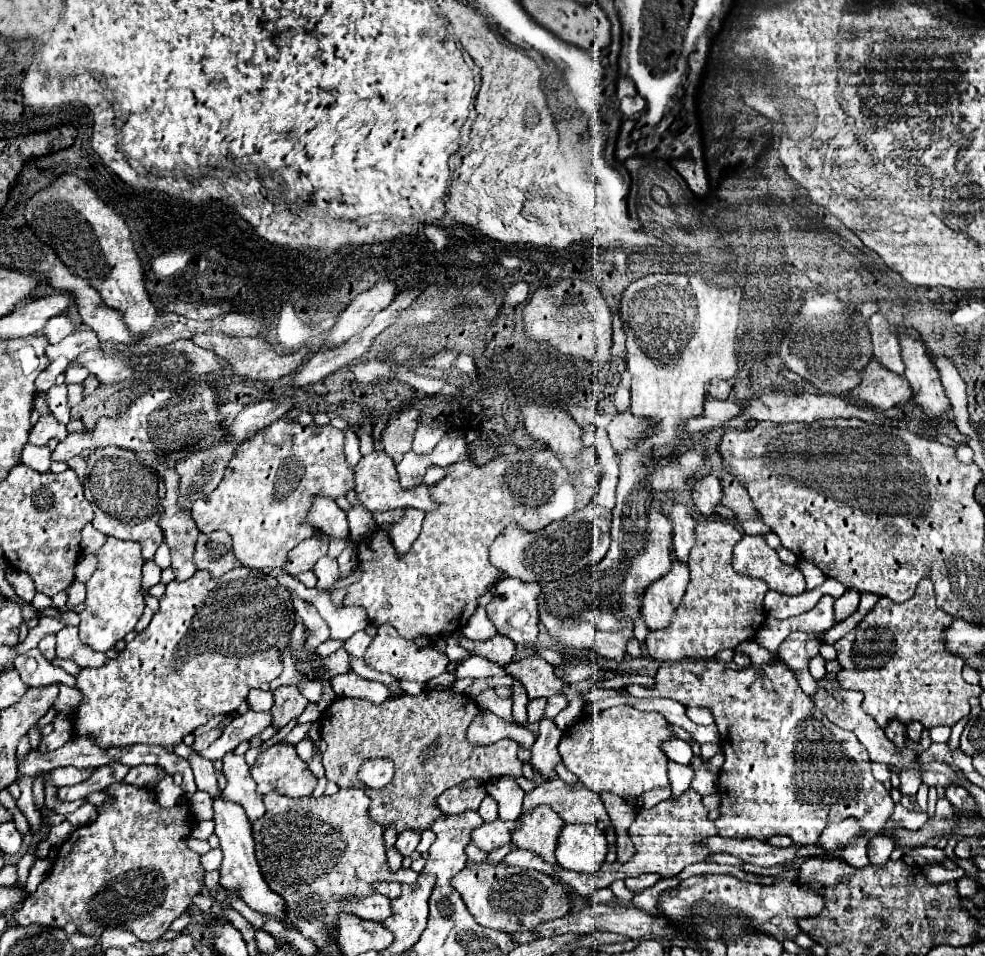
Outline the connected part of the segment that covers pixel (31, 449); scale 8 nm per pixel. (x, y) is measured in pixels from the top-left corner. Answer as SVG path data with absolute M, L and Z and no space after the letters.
M27 444L27 446L23 448L21 462L27 464L29 468L33 468L33 470L47 472L47 470L49 470L49 464L51 464L51 450L49 450L47 446Z

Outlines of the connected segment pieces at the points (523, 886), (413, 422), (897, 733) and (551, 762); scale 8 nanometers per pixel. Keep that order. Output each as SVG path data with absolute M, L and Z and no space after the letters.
M469 860L467 866L451 878L451 886L461 894L463 902L467 904L469 912L475 916L475 920L479 924L493 928L493 930L509 932L509 934L533 930L535 926L539 926L539 922L561 918L561 916L569 914L569 910L571 910L571 900L567 898L567 894L563 894L563 890L559 890L559 886L555 886L555 882L551 882L551 876L547 876L543 872L535 872L535 870L507 866L505 862L489 864L489 862L471 862Z
M407 408L403 412L399 412L393 420L389 420L389 424L381 430L379 434L379 442L383 446L383 450L397 462L401 462L403 454L407 454L411 450L411 442L413 442L413 434L421 424L421 416L417 408Z
M891 720L885 726L885 734L887 738L895 744L895 746L905 746L907 744L907 736L905 736L905 724L899 720Z
M543 718L539 722L539 736L537 736L537 742L531 748L531 754L533 754L531 762L533 762L533 768L543 776L543 780L549 780L549 778L557 776L553 768L561 760L559 752L557 752L561 734L563 732L555 726L553 720Z

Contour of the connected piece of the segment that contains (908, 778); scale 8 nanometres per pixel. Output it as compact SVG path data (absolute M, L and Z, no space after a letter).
M901 770L901 788L903 788L903 796L915 796L919 790L919 774L915 770Z

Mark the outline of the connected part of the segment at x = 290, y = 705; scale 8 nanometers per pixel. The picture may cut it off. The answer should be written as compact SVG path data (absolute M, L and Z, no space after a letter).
M281 686L273 692L273 696L275 696L275 706L271 708L271 714L273 714L273 726L277 728L287 726L309 704L309 700L299 692L297 686Z

